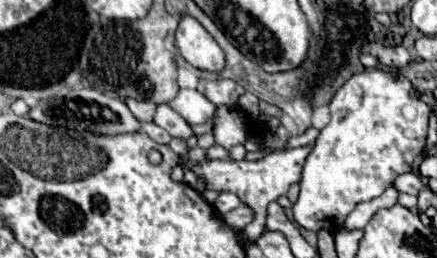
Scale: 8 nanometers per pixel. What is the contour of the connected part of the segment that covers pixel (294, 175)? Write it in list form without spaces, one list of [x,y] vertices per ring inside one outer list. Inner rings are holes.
[[[307,145],[307,147],[297,147],[297,149],[273,151],[273,153],[265,155],[259,161],[221,161],[221,159],[209,159],[207,157],[207,149],[195,147],[195,149],[189,149],[189,153],[185,157],[185,169],[195,173],[199,179],[203,179],[207,189],[235,193],[247,207],[251,207],[255,211],[255,217],[259,221],[253,221],[253,223],[249,223],[243,229],[247,233],[249,241],[255,241],[263,233],[263,229],[265,229],[267,205],[271,201],[279,199],[281,195],[285,195],[289,185],[297,183],[301,179],[303,163],[305,163],[309,153],[311,153],[311,147]]]

